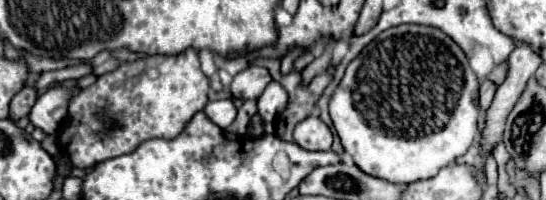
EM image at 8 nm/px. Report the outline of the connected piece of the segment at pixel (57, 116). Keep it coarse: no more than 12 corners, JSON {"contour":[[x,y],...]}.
{"contour":[[65,86],[45,90],[29,112],[31,124],[57,134],[67,118]]}

